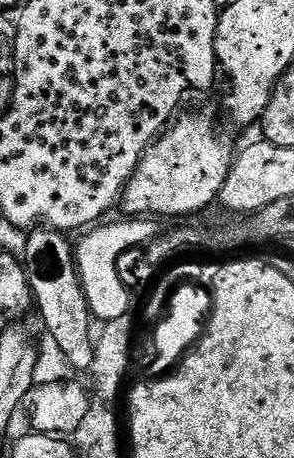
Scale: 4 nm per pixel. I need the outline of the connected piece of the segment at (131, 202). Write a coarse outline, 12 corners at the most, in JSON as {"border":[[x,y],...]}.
{"border":[[205,111],[180,113],[143,153],[127,216],[215,206],[233,149]]}

